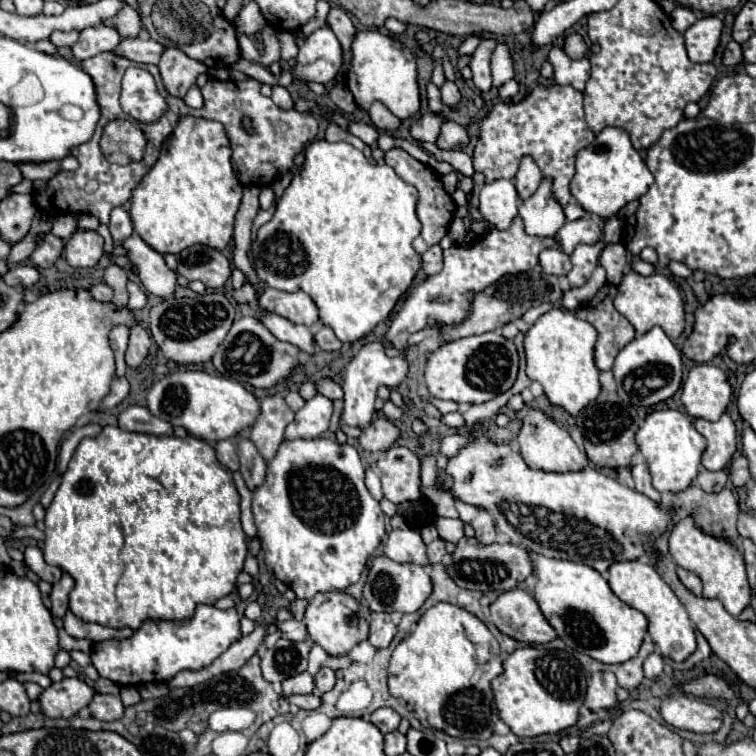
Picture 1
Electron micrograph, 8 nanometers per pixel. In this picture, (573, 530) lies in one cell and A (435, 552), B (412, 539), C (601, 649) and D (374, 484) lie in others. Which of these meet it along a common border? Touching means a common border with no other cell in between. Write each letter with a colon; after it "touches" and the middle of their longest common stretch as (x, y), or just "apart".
A: apart
B: apart
C: touches (566, 559)
D: apart

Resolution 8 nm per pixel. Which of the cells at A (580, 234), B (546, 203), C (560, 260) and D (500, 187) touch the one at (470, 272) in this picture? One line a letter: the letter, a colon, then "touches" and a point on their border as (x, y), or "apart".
A: touches (557, 242)
B: touches (531, 234)
C: touches (542, 251)
D: touches (505, 228)

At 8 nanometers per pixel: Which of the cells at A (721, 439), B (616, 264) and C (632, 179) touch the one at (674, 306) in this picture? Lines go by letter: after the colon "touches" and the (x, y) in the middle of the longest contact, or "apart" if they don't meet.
A: apart
B: touches (622, 278)
C: apart

